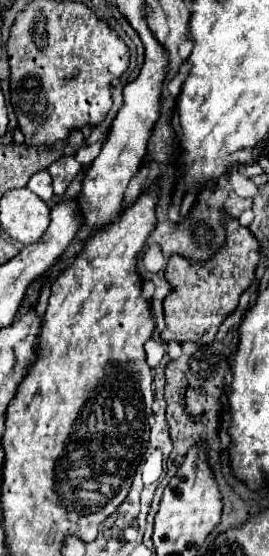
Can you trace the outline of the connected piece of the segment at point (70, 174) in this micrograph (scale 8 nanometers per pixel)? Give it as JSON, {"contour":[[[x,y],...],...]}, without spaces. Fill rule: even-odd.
{"contour":[[[62,156],[56,162],[52,162],[48,166],[48,172],[52,176],[54,194],[62,194],[68,188],[68,184],[78,176],[80,170],[82,170],[82,166],[74,160],[74,156]]]}

